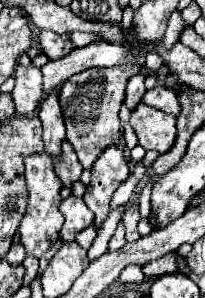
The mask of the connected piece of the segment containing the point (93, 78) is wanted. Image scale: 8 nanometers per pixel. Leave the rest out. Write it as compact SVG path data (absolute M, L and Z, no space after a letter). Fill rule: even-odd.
M137 54L141 56L137 64L125 64L117 68L89 68L71 76L71 80L67 80L59 90L59 102L67 126L67 140L75 148L83 168L91 168L107 146L115 146L119 142L119 108L123 104L123 92L127 80L137 74L143 64L143 54Z

